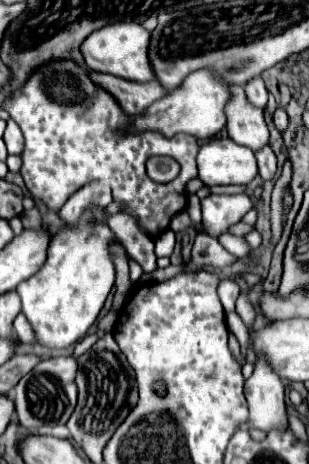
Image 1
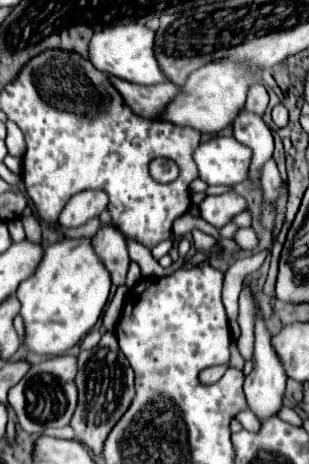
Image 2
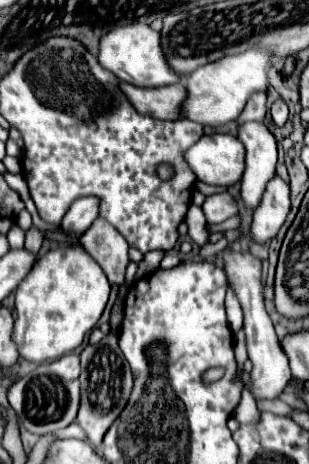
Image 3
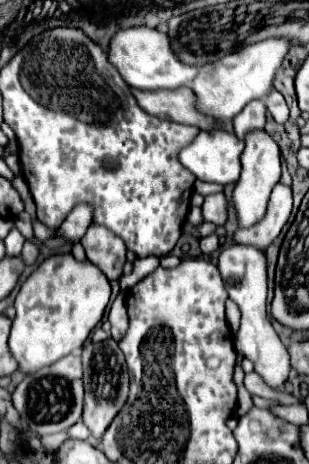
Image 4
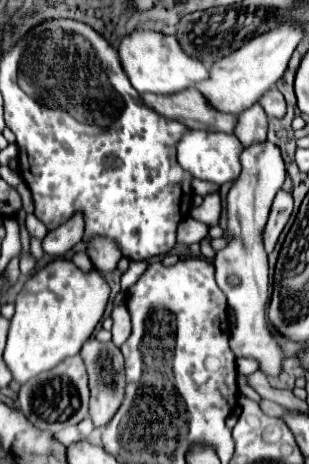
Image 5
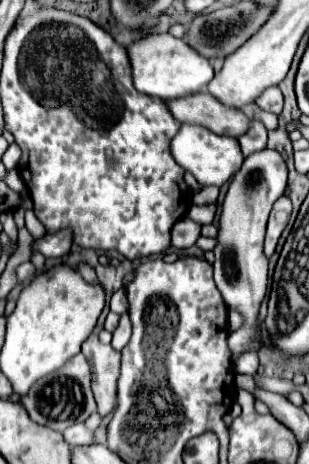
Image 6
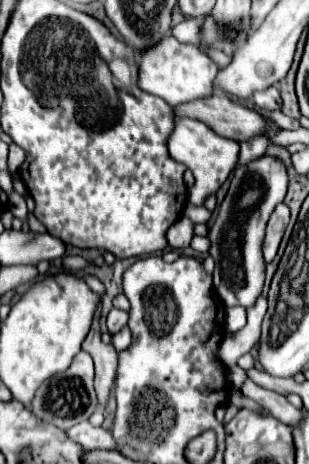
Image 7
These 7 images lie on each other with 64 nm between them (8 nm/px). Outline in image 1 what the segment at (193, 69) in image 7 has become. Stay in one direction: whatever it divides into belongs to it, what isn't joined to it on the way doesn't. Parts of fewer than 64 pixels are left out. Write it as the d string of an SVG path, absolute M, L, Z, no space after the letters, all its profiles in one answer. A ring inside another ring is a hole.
M108 24L108 28L100 28L100 32L92 32L84 40L80 50L86 66L96 72L106 72L134 82L148 82L154 80L154 72L148 60L148 40L150 40L150 32L144 30L140 24Z

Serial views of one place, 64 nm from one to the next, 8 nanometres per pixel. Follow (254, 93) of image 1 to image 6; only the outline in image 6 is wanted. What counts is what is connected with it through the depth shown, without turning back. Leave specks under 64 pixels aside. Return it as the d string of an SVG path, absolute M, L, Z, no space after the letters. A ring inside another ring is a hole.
M252 116L252 128L244 136L238 138L240 146L242 146L242 154L248 156L252 152L262 150L266 146L266 132L268 132L266 126L256 116Z

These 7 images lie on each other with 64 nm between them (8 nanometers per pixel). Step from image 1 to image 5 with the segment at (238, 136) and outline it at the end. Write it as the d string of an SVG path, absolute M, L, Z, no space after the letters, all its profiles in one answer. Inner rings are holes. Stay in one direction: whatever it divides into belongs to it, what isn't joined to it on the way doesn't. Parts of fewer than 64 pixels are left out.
M264 140L264 144L254 144L252 148L244 148L242 156L242 172L238 176L238 180L232 184L230 192L228 192L228 230L226 236L234 236L234 240L222 248L220 252L216 252L216 282L222 288L222 292L228 298L228 306L236 312L236 326L232 330L232 338L230 338L230 348L236 356L246 356L246 358L254 358L260 366L260 372L264 372L266 376L278 378L282 372L282 362L284 362L284 354L276 342L276 336L272 334L272 330L268 328L266 322L266 302L268 302L268 260L266 260L266 252L262 246L262 228L268 220L268 212L272 206L272 200L276 196L276 192L282 188L284 178L286 178L286 168L280 156L280 150L276 144Z

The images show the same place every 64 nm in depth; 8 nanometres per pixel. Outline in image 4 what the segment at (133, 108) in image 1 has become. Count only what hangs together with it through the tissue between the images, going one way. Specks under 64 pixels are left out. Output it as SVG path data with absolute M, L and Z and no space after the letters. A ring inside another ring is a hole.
M184 86L184 88L174 88L172 92L160 90L160 92L144 92L144 90L132 90L136 102L144 112L160 118L160 120L172 120L180 124L192 124L202 130L212 130L216 120L196 112L196 96L194 92Z

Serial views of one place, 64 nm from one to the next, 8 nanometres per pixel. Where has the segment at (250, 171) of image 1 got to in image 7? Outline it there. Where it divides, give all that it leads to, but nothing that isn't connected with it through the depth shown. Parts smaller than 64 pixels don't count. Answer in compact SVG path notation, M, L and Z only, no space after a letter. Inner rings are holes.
M176 116L176 128L174 128L172 136L168 138L168 148L170 148L170 156L176 162L182 162L188 170L192 170L192 174L196 178L196 184L188 192L188 200L196 206L204 204L204 198L208 194L216 192L226 182L226 178L238 164L238 150L240 150L236 140L220 138L206 124L202 124L198 120L178 118L178 116Z

